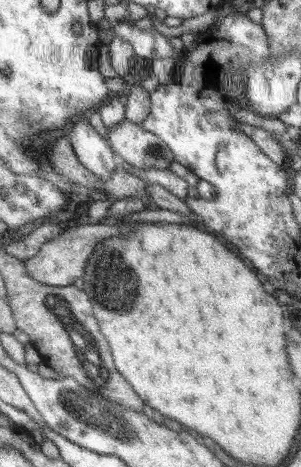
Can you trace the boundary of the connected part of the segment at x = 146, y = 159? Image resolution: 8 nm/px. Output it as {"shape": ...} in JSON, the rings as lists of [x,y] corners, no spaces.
{"shape":[[[126,118],[108,129],[110,147],[128,166],[137,169],[169,169],[175,154],[157,134]]]}

